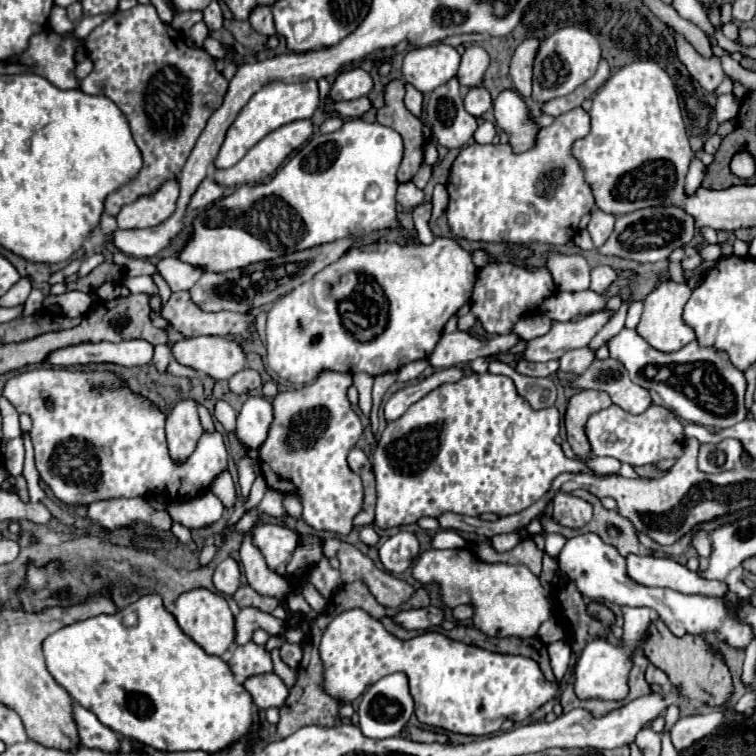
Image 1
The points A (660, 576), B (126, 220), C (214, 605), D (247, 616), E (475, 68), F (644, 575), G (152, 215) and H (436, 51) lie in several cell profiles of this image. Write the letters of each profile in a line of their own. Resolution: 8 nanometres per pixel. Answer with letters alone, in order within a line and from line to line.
A F
B G
C
D
E
H

